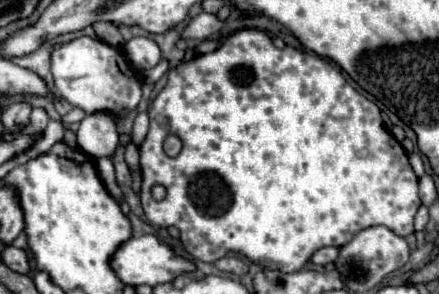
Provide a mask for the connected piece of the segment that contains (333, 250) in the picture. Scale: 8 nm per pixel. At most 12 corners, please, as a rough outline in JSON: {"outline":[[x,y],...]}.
{"outline":[[323,247],[311,257],[317,265],[333,263],[339,247]]}

